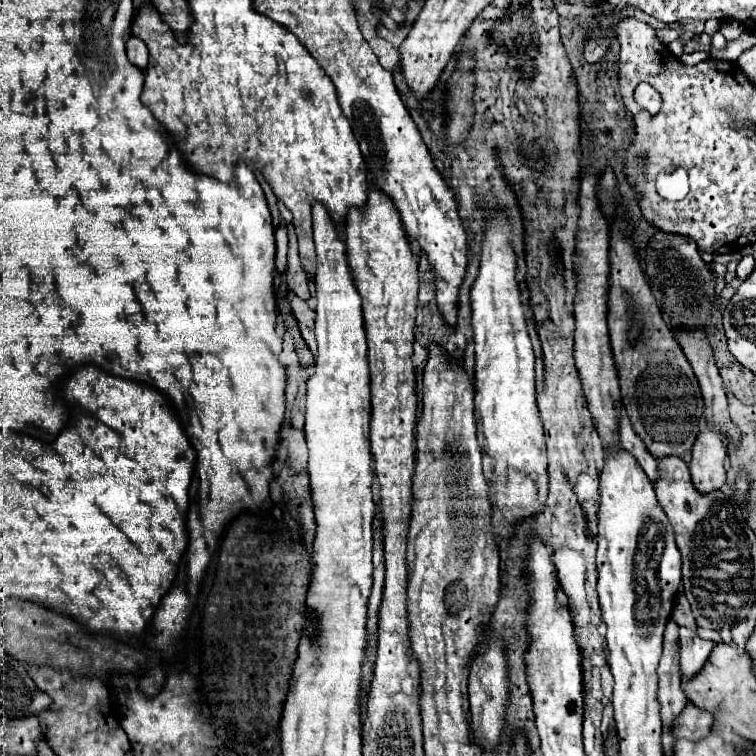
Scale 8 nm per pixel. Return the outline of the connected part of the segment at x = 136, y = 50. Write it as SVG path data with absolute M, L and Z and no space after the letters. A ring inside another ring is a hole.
M130 37L128 43L126 43L126 53L128 53L130 63L134 63L136 67L140 67L142 71L146 69L146 65L148 65L148 49L146 49L146 45L144 45L142 39Z

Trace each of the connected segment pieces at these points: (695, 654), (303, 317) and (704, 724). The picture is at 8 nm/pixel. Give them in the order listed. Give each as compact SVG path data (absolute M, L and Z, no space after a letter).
M680 627L680 667L682 677L694 677L706 663L716 643L704 641L690 627Z
M288 293L288 301L292 305L292 311L298 319L300 325L300 333L306 341L306 345L310 347L312 353L316 353L316 339L314 339L314 311L310 309L310 305L302 299L298 299L294 293Z
M688 703L682 713L672 723L672 735L684 737L688 741L698 741L706 737L712 731L712 715L708 711L702 711L700 707L694 707Z

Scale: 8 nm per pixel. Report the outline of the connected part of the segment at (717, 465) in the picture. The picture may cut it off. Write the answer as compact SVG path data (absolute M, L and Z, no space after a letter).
M704 427L692 447L692 461L690 461L690 475L696 491L712 493L722 489L726 483L724 471L726 459L726 445L718 431Z

